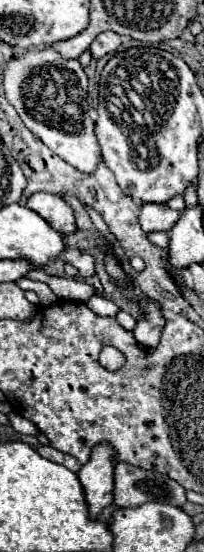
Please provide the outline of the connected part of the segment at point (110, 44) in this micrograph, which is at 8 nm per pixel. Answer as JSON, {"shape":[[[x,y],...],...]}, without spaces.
{"shape":[[[104,31],[94,39],[94,43],[90,45],[90,51],[94,57],[100,58],[115,53],[118,47],[120,47],[120,35],[112,31]]]}

